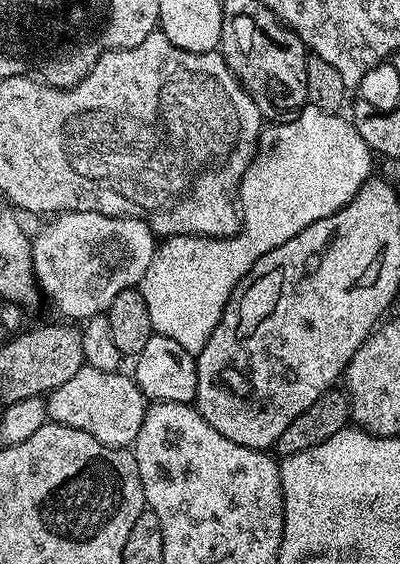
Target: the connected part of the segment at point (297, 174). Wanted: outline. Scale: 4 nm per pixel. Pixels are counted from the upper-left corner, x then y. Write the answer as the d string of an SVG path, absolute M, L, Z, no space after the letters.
M306 105L288 121L278 122L270 129L262 130L259 150L253 156L253 164L245 171L241 179L239 192L239 214L242 218L236 235L227 239L208 239L205 235L171 235L162 238L157 245L157 252L143 273L139 290L143 301L147 301L147 313L151 316L154 332L163 337L171 337L183 345L193 356L198 355L207 345L215 325L225 312L234 289L243 282L245 274L271 249L279 249L283 241L291 241L307 225L331 217L343 209L359 193L359 189L375 171L375 155L370 151L358 133L356 126L344 119L344 114L324 111L312 105Z

